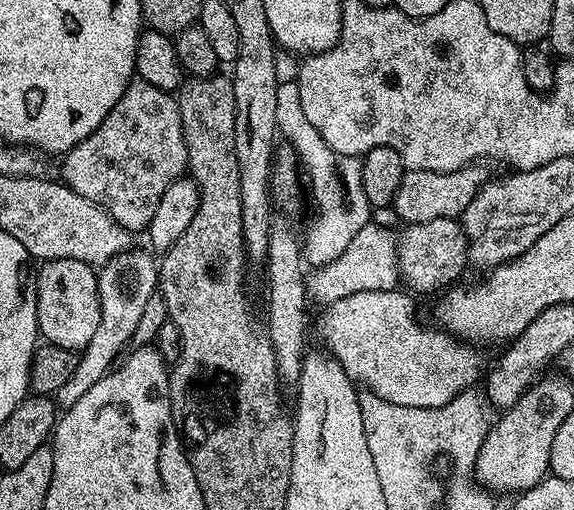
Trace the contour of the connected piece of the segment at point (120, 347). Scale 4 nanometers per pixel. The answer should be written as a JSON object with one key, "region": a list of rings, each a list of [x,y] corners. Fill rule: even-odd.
{"region":[[[134,251],[116,254],[107,264],[97,269],[102,321],[100,326],[96,326],[96,334],[92,334],[92,342],[88,342],[88,346],[78,356],[78,365],[76,370],[72,370],[72,378],[68,378],[68,382],[64,382],[62,389],[56,393],[59,409],[65,410],[80,402],[80,398],[84,398],[84,394],[88,394],[88,390],[92,390],[92,386],[96,386],[96,382],[100,382],[100,378],[104,378],[115,367],[116,361],[127,351],[126,343],[141,326],[142,315],[145,314],[150,299],[153,296],[155,299],[159,261],[149,251]]]}

